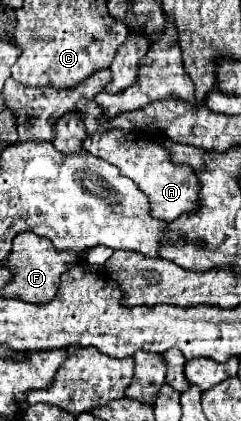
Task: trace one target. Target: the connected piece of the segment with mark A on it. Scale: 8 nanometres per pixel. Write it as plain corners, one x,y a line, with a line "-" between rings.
125,131
93,133
85,137
83,149
95,157
111,161
121,171
121,175
133,179
149,199
151,217
161,221
173,221
181,213
195,211
193,207
197,205
197,193
199,193
195,173
187,165
171,163
171,159
167,159
167,151
163,151
163,147
159,147
155,141
149,141
143,133
125,133

